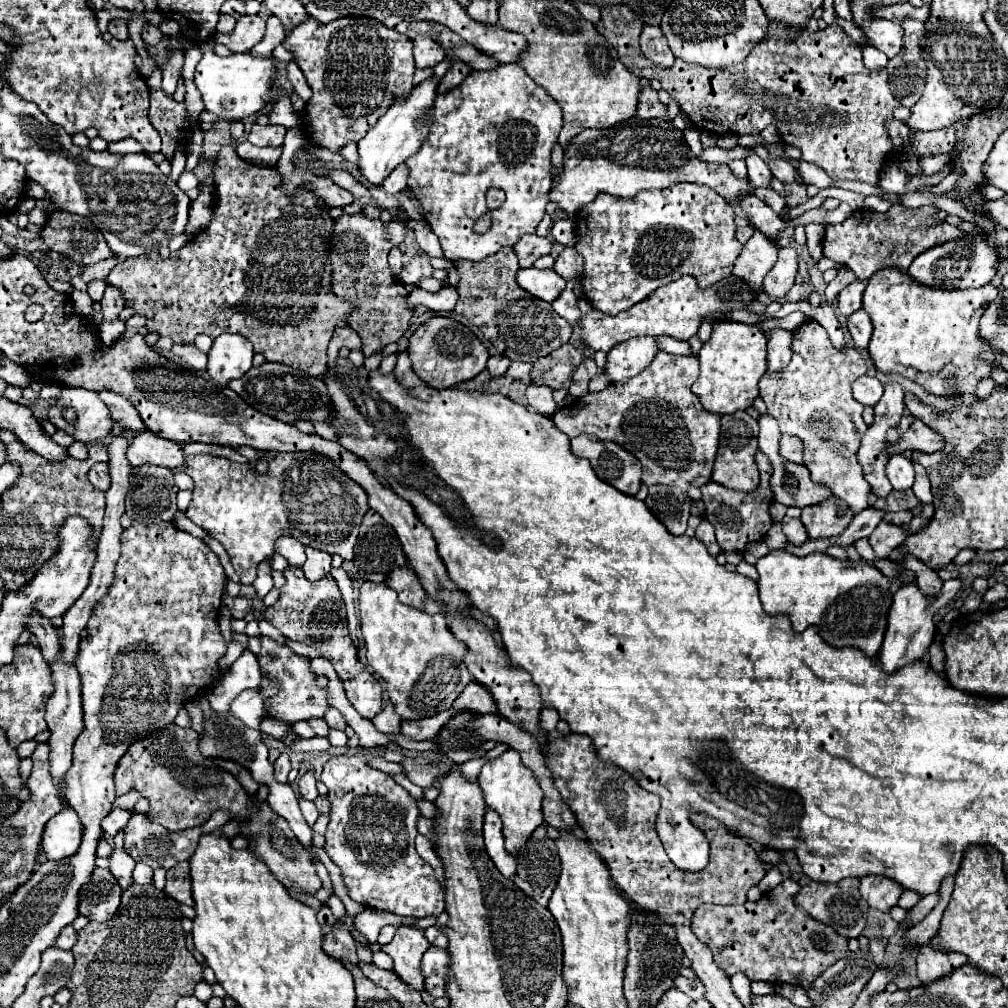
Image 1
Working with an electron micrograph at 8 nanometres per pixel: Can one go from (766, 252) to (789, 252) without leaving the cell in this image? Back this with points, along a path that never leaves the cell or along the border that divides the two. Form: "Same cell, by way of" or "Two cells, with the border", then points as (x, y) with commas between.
Two cells, with the border (761, 290), (763, 280), (766, 278), (768, 271), (772, 269), (774, 263), (776, 263), (777, 261), (779, 245)

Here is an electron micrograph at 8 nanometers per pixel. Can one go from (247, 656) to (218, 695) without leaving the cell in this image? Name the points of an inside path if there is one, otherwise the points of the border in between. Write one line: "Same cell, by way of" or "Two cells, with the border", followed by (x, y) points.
Same cell, by way of (237, 679)

